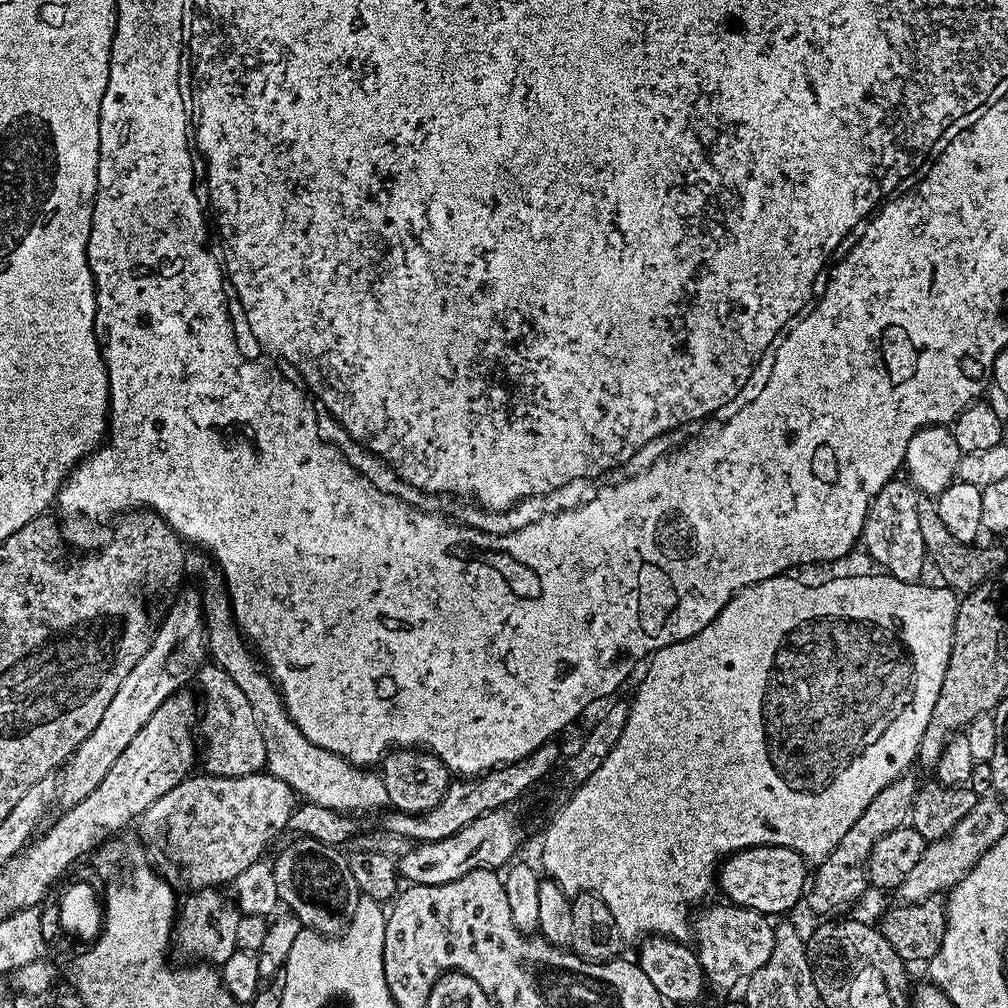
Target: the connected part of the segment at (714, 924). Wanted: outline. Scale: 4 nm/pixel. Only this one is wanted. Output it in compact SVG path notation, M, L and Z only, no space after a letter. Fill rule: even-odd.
M731 902L712 904L700 913L695 913L690 924L690 932L696 936L694 951L704 971L704 979L716 988L732 988L740 976L747 978L762 967L770 950L774 950L774 924L758 910L738 908Z

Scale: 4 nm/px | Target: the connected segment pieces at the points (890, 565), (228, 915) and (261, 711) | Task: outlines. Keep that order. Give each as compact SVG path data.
M893 478L885 481L869 502L864 519L862 548L869 552L883 571L896 580L916 582L921 579L926 565L926 555L917 519L917 491L907 479Z
M219 887L195 889L179 907L174 925L174 944L189 960L221 966L238 949L236 935L242 913L236 906L228 908L222 892L225 891Z
M200 555L204 556L196 556L193 560L191 557L187 561L186 568L191 575L193 572L200 579L208 650L214 663L226 674L230 674L254 708L258 726L261 727L261 742L265 748L264 763L268 775L282 778L296 791L297 797L303 798L309 804L326 806L349 814L356 814L359 808L383 809L388 804L388 796L380 774L365 770L349 760L344 760L338 754L310 742L310 738L306 738L302 730L298 730L295 722L288 717L279 687L236 624L232 613L232 599L219 564L211 555Z

